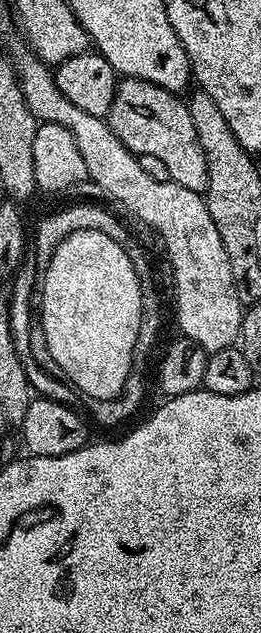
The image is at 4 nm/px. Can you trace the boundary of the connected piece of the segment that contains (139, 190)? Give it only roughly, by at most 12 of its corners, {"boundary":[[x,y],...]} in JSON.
{"boundary":[[40,59],[25,105],[65,125],[88,180],[159,234],[175,319],[194,346],[236,346],[245,304],[206,198],[153,181]]}

